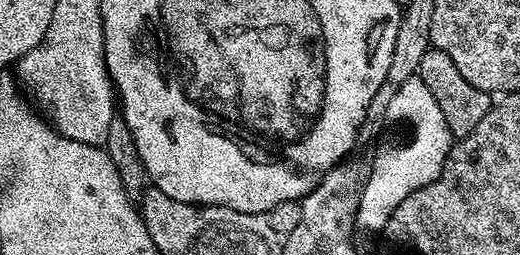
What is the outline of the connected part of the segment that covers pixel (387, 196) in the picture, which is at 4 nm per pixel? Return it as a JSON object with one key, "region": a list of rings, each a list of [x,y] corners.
{"region":[[[418,77],[407,80],[398,87],[394,99],[390,102],[387,122],[393,127],[401,127],[404,136],[388,148],[377,150],[369,173],[369,181],[362,193],[361,205],[357,211],[356,226],[362,232],[383,232],[388,218],[418,189],[434,181],[444,167],[448,152],[454,142],[448,132],[446,117],[438,109],[438,101],[430,94],[430,89]]]}

